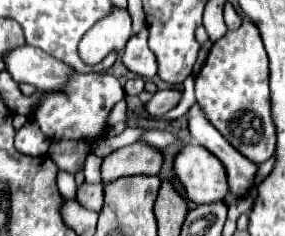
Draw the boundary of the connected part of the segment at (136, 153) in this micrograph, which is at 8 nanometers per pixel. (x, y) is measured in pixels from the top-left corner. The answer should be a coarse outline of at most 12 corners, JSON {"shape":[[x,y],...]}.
{"shape":[[137,141],[107,155],[103,185],[127,175],[157,175],[163,157]]}

